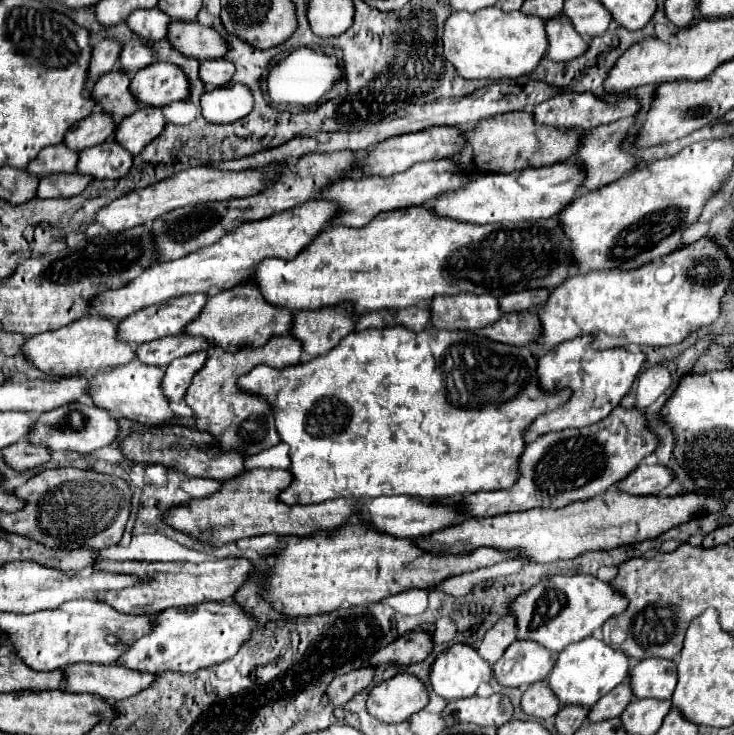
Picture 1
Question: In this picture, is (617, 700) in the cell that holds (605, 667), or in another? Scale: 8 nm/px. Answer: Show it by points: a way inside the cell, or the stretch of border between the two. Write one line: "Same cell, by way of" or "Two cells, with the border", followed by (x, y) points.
Two cells, with the border (589, 709), (605, 694), (611, 693), (611, 690), (614, 690), (618, 685), (627, 680)

